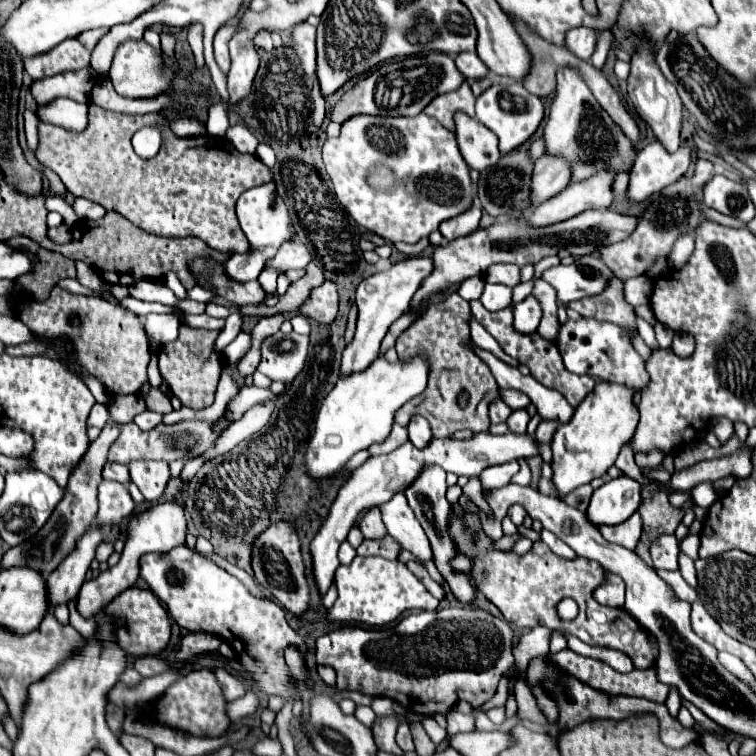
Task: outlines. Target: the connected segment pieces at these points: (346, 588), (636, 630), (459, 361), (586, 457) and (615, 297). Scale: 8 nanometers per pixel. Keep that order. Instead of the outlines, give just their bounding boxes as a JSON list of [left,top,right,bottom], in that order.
[[326,557,426,627],[448,511,658,669],[396,293,498,437],[552,383,640,495],[566,279,636,333]]

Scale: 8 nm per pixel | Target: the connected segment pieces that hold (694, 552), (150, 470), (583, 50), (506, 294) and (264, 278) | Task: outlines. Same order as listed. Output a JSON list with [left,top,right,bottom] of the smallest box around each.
[[680,535,700,559],[128,461,170,503],[566,27,598,61],[480,283,512,311],[258,269,278,295]]

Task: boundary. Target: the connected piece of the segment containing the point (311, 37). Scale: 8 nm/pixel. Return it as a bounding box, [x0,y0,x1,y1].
[292,23,316,81]

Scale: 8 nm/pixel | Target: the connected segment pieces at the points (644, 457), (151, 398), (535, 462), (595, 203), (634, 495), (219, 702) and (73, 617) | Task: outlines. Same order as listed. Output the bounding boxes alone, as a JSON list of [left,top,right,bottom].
[[636,451,662,471],[146,389,172,413],[528,455,542,491],[530,167,616,227],[588,475,640,525],[156,669,230,737],[68,599,96,639]]

